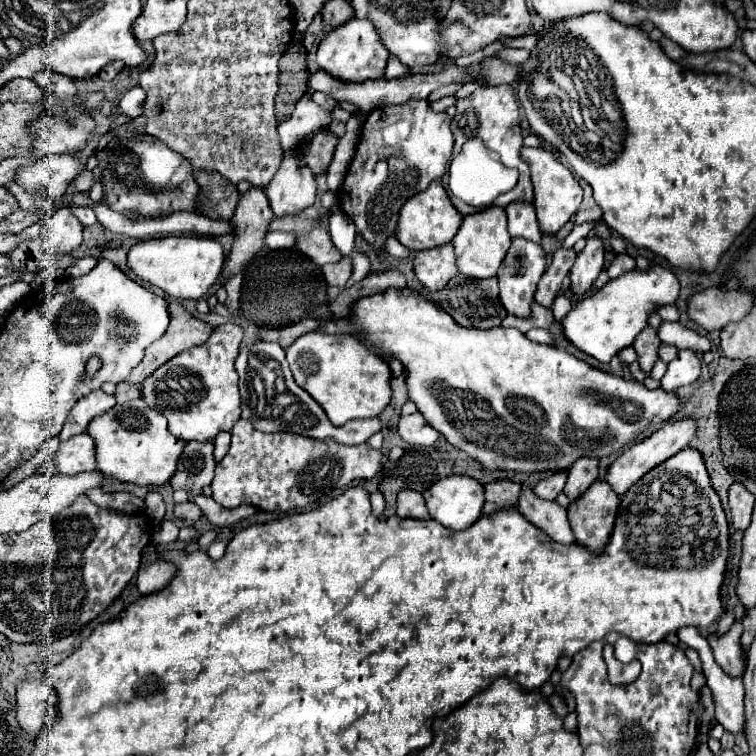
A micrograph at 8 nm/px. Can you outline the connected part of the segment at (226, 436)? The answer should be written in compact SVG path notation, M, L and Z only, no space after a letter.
M228 431L218 433L218 437L214 439L214 457L216 457L216 461L228 451L228 447L230 447L230 433Z

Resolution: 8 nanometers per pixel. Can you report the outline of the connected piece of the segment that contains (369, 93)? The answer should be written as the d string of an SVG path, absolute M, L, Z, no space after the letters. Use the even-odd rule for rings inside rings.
M452 67L448 71L432 73L432 75L426 75L426 77L410 75L406 79L392 79L392 81L376 79L376 81L366 81L366 83L346 83L346 81L338 81L336 77L328 75L326 71L318 71L318 73L310 75L310 87L314 91L324 91L326 95L334 97L336 101L348 101L348 103L356 105L364 113L368 113L372 109L378 109L378 107L382 107L386 103L406 103L408 99L428 99L428 95L434 89L438 89L442 85L450 85L450 83L464 83L464 77L462 77L460 67Z

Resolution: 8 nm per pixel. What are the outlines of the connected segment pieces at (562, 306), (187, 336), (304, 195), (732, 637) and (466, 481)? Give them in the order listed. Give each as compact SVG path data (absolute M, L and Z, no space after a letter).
M558 295L556 301L554 301L554 319L556 321L562 321L562 317L568 315L570 307L572 307L570 303L564 303L564 295Z
M170 301L168 307L170 307L172 323L170 323L166 335L162 335L162 339L154 341L146 349L144 361L136 367L134 375L130 375L130 379L128 379L130 383L134 383L136 389L140 389L142 379L146 379L146 375L156 371L162 363L166 363L168 359L172 359L174 355L178 355L182 351L188 351L190 347L198 347L198 345L206 343L210 333L214 331L212 325L196 319L178 301Z
M294 149L284 151L280 169L266 187L270 207L276 217L296 215L316 199L316 177L310 167L302 165Z
M736 621L730 631L722 637L710 635L708 643L714 651L714 659L716 663L730 675L730 677L744 677L746 673L746 653L742 649L740 643L740 635L742 635L742 623Z
M450 475L436 481L424 491L430 517L448 529L460 531L470 527L482 511L482 485L464 475Z

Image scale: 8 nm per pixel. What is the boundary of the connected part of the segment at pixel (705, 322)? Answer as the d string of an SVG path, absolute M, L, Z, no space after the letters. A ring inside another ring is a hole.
M718 287L694 293L686 303L690 321L698 323L706 331L720 331L732 321L742 319L752 307L752 295L732 289L722 291Z

